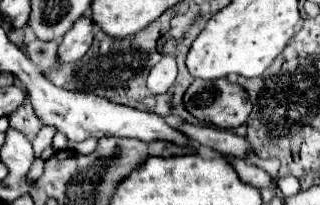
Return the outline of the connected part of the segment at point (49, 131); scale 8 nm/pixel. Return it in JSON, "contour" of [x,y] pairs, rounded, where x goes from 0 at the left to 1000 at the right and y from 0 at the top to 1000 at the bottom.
{"contour":[[[134,615],[100,693],[100,717],[113,756],[113,780],[128,776],[134,732],[163,707],[163,683],[175,634],[156,615]]]}

